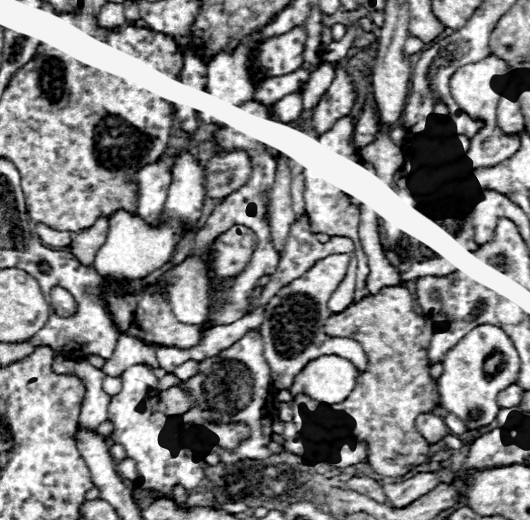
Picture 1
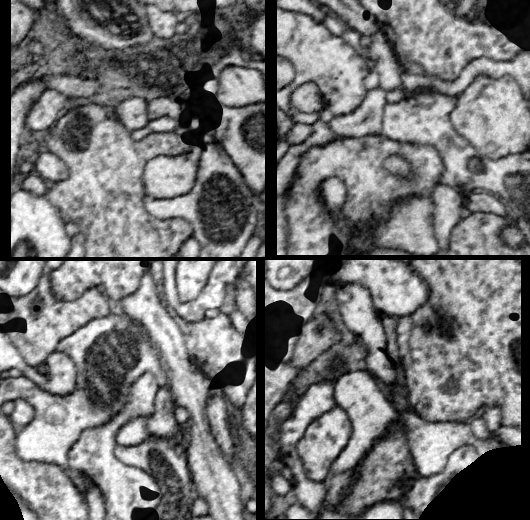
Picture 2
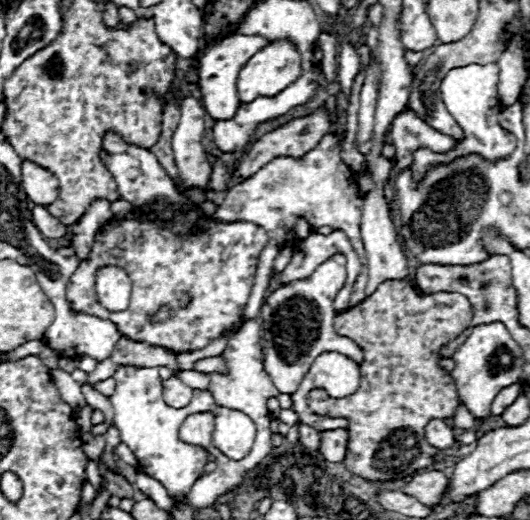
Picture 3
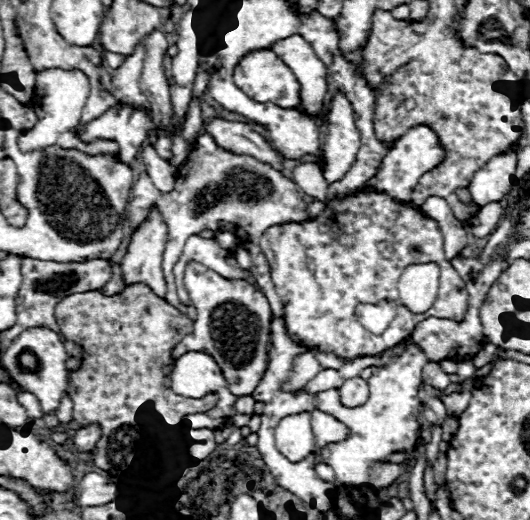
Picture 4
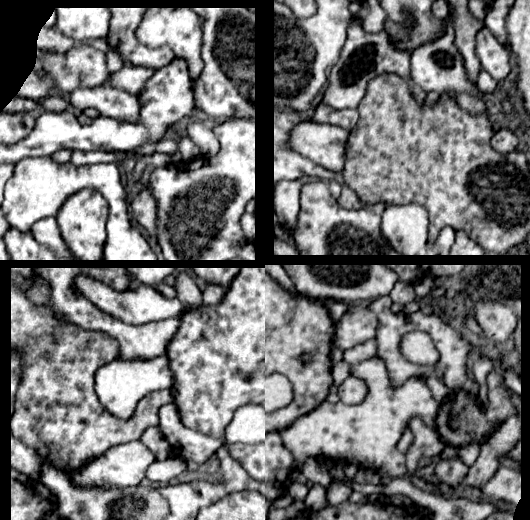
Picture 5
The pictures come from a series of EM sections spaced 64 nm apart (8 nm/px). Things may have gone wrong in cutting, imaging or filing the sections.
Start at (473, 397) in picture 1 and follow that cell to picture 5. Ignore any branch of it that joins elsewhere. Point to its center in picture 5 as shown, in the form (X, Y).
(438, 66)

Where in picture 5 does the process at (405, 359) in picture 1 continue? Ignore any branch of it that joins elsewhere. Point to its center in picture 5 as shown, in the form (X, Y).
(441, 157)

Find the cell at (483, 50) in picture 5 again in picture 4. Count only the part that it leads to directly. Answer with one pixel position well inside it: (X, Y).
(5, 408)

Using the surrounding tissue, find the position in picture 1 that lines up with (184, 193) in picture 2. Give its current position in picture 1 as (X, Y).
(322, 357)

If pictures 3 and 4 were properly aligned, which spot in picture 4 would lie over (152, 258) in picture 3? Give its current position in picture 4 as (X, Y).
(377, 258)

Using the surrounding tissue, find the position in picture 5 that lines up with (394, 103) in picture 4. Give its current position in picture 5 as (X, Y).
(86, 343)

